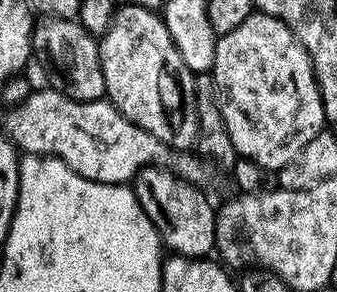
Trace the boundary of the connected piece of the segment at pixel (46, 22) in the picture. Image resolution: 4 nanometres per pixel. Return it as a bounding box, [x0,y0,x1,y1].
[32,17,106,102]

